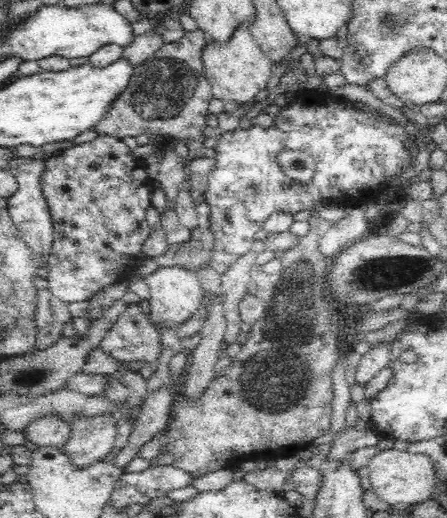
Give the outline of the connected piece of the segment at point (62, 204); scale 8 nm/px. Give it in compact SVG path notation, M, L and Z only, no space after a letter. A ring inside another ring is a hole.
M106 135L96 137L92 143L74 144L43 162L41 190L53 223L53 248L45 265L49 272L47 287L66 303L89 301L102 288L129 276L143 257L142 245L151 230L146 221L146 209L151 206L155 184L143 162L134 158L130 147L119 138Z

